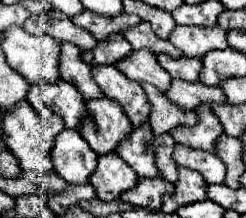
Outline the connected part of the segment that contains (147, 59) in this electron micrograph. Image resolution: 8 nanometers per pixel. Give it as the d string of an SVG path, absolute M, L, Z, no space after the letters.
M149 50L133 52L123 62L117 62L117 70L123 72L129 80L149 82L161 92L167 92L171 86L171 76L159 66L157 58Z

